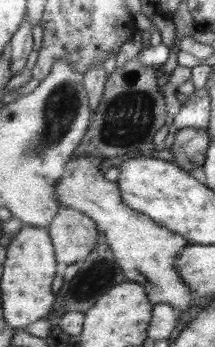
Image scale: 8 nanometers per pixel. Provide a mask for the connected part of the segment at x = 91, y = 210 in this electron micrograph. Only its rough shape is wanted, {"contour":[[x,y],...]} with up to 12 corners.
{"contour":[[93,157],[66,163],[60,205],[91,217],[125,277],[179,315],[181,235],[129,209]]}

